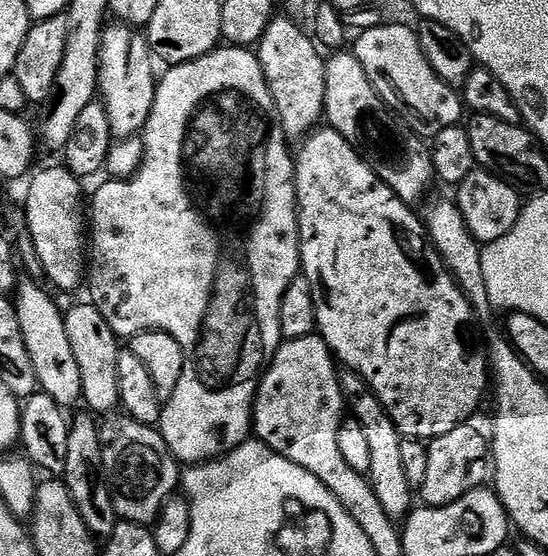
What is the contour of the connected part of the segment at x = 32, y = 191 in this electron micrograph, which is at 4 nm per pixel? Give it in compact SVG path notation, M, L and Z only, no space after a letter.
M63 165L38 171L31 176L32 184L28 187L28 205L26 204L28 231L33 237L34 249L37 250L37 257L44 267L47 281L64 291L72 291L79 283L81 286L86 279L86 203L85 200L84 203L80 200L82 183Z

